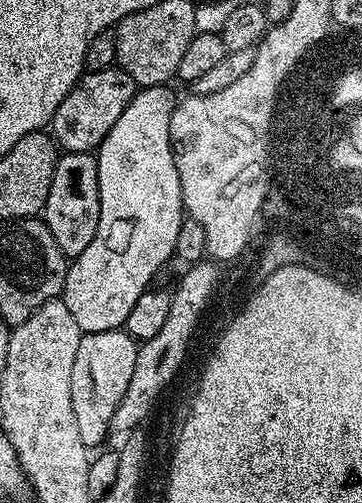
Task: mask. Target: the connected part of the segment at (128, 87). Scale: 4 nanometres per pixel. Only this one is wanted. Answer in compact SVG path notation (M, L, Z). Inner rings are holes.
M118 67L84 72L69 95L65 95L61 107L57 107L49 126L60 150L69 153L98 150L99 144L105 139L105 135L109 135L109 131L113 131L113 123L121 119L121 111L129 107L136 92L135 81Z

